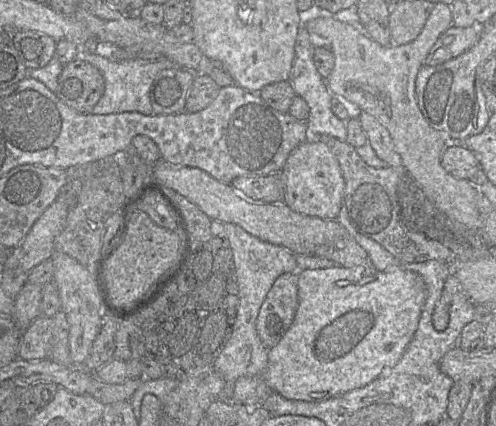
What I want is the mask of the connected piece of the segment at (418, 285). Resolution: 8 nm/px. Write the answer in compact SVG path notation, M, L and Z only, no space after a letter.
M335 266L298 270L298 307L294 320L279 343L268 350L268 363L260 376L242 376L232 388L233 401L255 408L272 392L290 400L320 402L361 388L394 367L418 327L426 299L426 285L416 273L402 266L378 271L374 267Z

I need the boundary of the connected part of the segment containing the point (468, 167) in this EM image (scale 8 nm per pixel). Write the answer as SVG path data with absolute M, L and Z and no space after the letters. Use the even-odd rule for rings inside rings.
M450 142L445 148L441 164L453 177L465 180L480 168L476 154L457 142Z

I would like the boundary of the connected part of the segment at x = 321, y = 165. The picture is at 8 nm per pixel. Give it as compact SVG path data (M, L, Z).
M308 140L300 144L289 154L281 174L285 184L283 202L288 207L324 220L337 219L343 203L345 181L339 162L327 145Z

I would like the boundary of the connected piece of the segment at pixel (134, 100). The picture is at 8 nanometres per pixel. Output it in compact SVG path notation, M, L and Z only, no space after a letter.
M78 51L75 59L89 62L98 68L104 77L104 94L90 112L90 114L95 115L122 112L138 112L145 116L153 115L149 96L152 82L162 70L176 67L173 62L164 57L156 60L129 59L114 61L103 54L89 54L84 51Z

